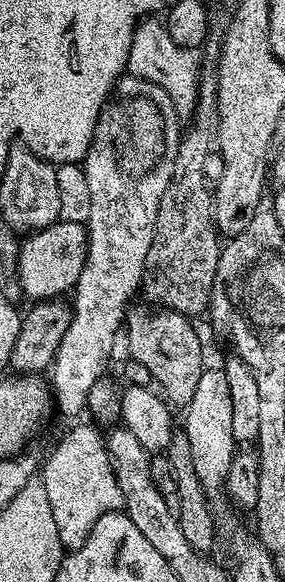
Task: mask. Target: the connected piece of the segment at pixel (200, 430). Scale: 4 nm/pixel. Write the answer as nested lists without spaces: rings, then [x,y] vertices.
[[[206,367],[199,378],[199,386],[195,386],[195,395],[183,409],[183,415],[183,434],[191,446],[191,460],[195,462],[199,482],[203,482],[203,490],[211,498],[217,498],[225,488],[225,479],[229,477],[233,457],[239,448],[231,430],[231,389],[227,387],[227,378],[220,367]]]

